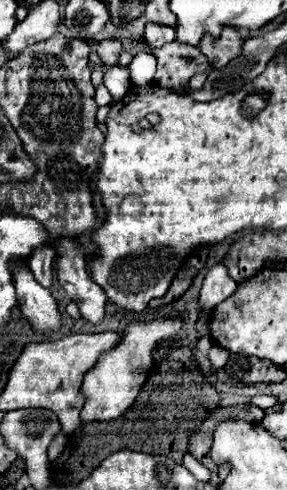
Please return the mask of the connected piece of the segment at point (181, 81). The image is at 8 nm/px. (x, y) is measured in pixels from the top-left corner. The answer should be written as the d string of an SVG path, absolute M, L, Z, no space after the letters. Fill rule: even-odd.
M177 40L165 44L163 48L151 50L151 54L157 58L155 82L163 88L181 90L189 84L193 74L211 68L207 56L203 56L197 46L185 46Z

